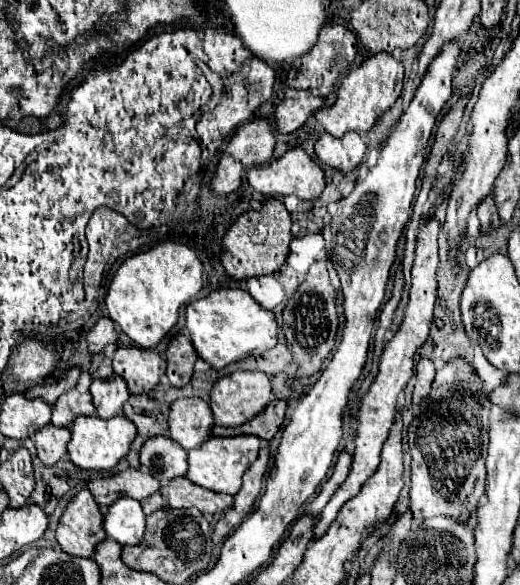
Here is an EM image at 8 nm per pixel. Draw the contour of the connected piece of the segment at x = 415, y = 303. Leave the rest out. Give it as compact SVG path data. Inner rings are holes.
M432 220L422 224L420 228L420 238L416 244L416 260L412 264L412 286L410 286L410 300L404 310L404 320L400 328L394 332L392 340L386 342L380 362L378 362L378 374L374 376L368 392L360 400L360 408L356 412L358 418L358 428L356 428L356 448L354 448L354 460L352 460L352 470L346 478L346 482L336 490L336 494L330 498L330 502L324 506L320 514L320 524L316 524L316 532L312 540L318 540L326 530L328 524L336 518L338 510L346 500L356 496L362 488L362 484L376 472L380 464L380 452L382 446L388 438L390 426L394 424L394 414L396 414L396 404L398 404L398 394L404 390L408 380L412 378L414 370L414 354L416 350L426 342L430 326L432 326L432 310L436 302L436 266L438 266L438 230L440 226Z

